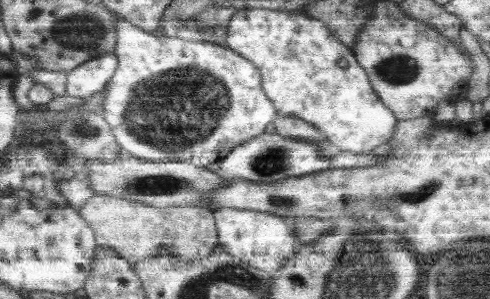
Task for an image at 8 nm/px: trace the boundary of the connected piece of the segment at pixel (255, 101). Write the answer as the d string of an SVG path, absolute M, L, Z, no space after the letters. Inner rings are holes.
M124 20L118 24L116 54L121 66L105 88L108 93L103 113L120 146L134 157L153 161L190 161L196 166L210 166L223 161L238 145L264 133L277 115L273 101L262 89L260 69L230 46L158 35Z

